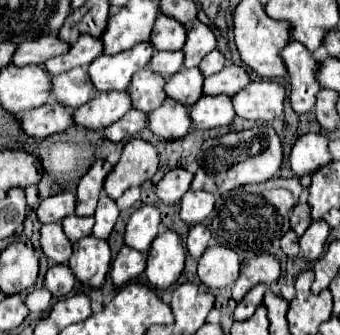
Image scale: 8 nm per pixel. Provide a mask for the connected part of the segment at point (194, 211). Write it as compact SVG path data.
M188 190L188 194L182 196L180 200L180 218L190 226L202 222L212 210L214 210L214 196L204 190L200 192Z

